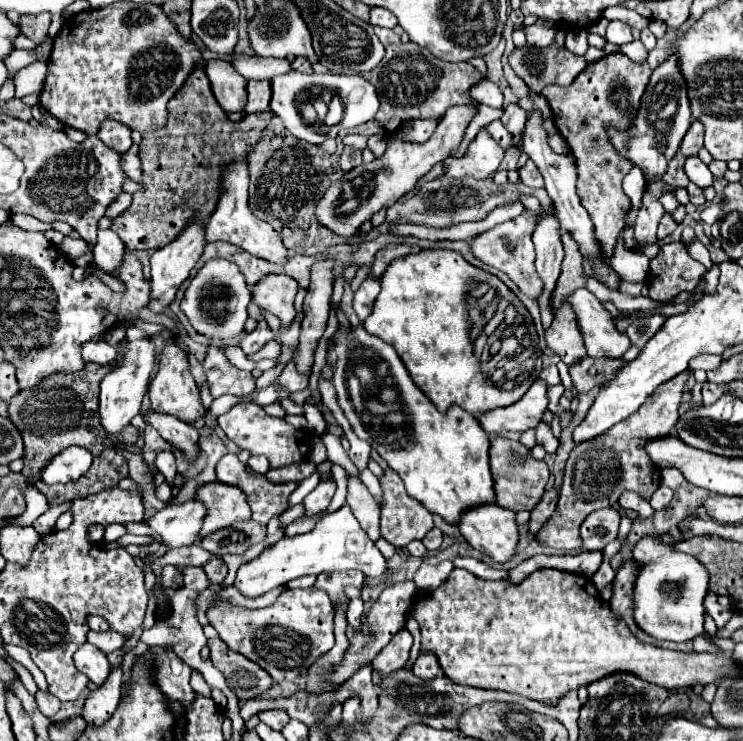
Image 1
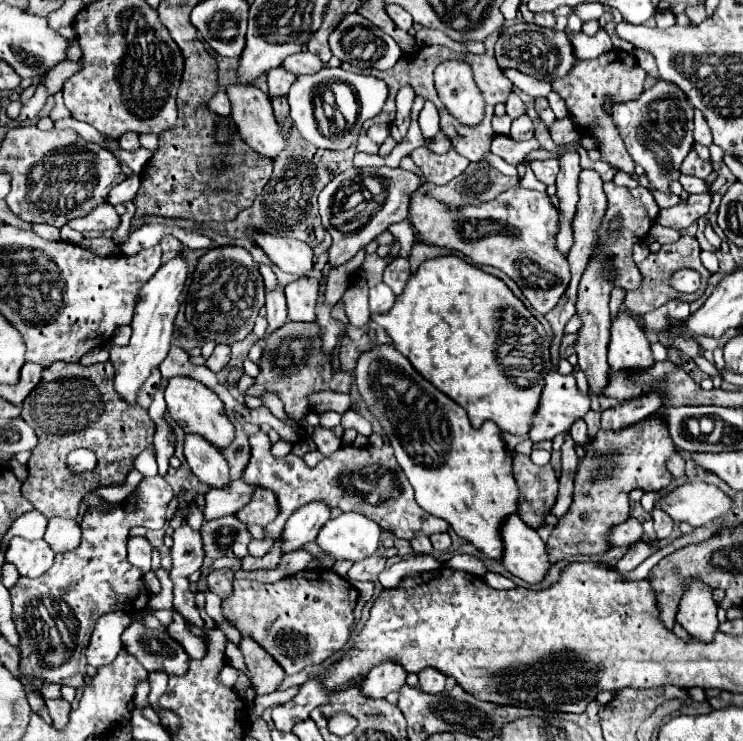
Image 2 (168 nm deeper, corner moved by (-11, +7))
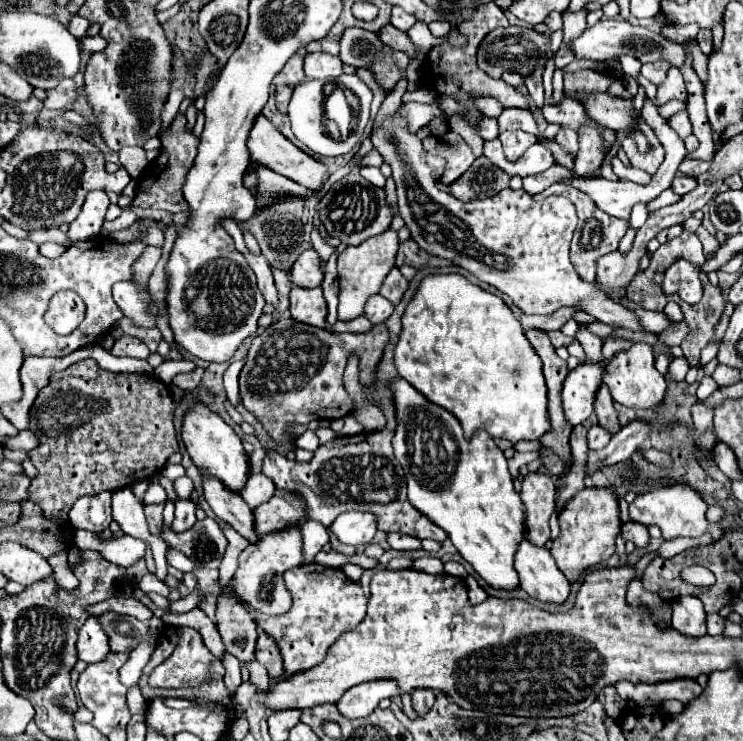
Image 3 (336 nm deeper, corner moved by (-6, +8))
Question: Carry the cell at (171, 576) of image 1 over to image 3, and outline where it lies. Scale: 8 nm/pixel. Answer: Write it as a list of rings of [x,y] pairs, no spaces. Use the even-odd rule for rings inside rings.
[[[249,661],[243,662],[242,665],[249,670],[250,680],[258,689],[266,690],[268,688],[270,678],[266,668],[262,664],[257,661]]]

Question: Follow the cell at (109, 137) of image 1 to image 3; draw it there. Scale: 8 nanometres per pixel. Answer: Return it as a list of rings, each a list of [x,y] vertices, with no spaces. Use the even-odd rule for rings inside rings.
[[[125,146],[119,150],[119,164],[129,172],[131,178],[137,178],[149,164],[145,150],[139,146]]]

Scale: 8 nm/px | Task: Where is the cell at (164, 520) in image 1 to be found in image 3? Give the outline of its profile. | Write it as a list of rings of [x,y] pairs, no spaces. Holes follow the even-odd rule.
[[[253,474],[247,478],[245,486],[241,488],[241,498],[251,508],[255,508],[255,506],[267,502],[267,498],[271,498],[273,492],[275,492],[275,484],[265,474]]]

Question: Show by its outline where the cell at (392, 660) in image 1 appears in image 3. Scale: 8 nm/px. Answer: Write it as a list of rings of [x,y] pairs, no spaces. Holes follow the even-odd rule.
[[[391,680],[363,682],[347,690],[347,694],[343,694],[343,698],[337,702],[337,708],[347,718],[363,718],[377,708],[379,700],[393,698],[397,694],[399,694],[397,682],[391,682]]]

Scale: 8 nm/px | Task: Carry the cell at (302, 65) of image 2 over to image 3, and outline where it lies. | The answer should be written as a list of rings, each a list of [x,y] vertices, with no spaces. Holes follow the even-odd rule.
[[[313,52],[305,54],[303,58],[303,70],[307,78],[335,78],[339,76],[343,62],[337,56],[323,54],[323,52]]]

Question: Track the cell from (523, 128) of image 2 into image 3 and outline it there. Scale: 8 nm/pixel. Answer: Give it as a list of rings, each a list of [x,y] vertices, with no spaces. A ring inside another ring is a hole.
[[[513,130],[513,132],[501,132],[499,140],[503,144],[505,156],[509,160],[515,160],[515,158],[519,158],[519,154],[523,154],[523,150],[527,150],[527,146],[537,142],[537,136],[523,132],[523,130]]]

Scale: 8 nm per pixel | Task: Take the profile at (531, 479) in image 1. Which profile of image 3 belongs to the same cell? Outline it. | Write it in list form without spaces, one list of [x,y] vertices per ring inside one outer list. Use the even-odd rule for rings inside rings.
[[[541,472],[525,474],[521,482],[521,500],[525,504],[527,540],[545,546],[549,540],[549,516],[555,508],[553,480]]]

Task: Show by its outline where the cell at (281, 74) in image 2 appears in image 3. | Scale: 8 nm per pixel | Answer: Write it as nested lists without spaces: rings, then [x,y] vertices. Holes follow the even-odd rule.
[[[295,54],[287,60],[287,64],[283,66],[283,70],[273,78],[273,86],[295,86],[299,82],[305,80],[305,74],[303,74],[303,56]]]

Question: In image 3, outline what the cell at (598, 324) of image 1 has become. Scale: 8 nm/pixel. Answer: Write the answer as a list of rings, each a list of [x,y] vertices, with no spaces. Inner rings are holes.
[[[633,342],[631,348],[617,352],[607,364],[605,364],[605,376],[603,382],[609,386],[611,396],[615,402],[625,406],[639,406],[639,408],[653,408],[659,406],[665,398],[667,382],[663,374],[655,368],[655,356],[653,348],[643,342]]]

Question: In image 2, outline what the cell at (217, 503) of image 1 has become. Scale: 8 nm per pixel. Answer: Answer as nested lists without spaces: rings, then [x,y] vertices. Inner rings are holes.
[[[258,489],[252,497],[252,501],[236,515],[242,523],[256,523],[260,527],[266,527],[276,519],[276,495],[268,489]]]

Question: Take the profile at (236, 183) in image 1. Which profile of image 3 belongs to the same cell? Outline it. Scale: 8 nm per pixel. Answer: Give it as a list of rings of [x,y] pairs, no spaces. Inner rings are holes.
[[[311,248],[311,250],[305,250],[297,260],[295,264],[289,268],[289,280],[297,286],[303,286],[303,288],[315,288],[315,286],[321,286],[323,282],[323,274],[321,274],[321,258],[319,254]]]

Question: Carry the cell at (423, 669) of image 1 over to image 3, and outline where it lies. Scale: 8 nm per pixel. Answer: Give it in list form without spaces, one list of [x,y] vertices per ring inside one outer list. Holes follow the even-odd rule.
[[[413,690],[411,692],[411,698],[413,698],[413,708],[419,714],[425,714],[425,710],[431,710],[431,706],[435,702],[433,690]]]

